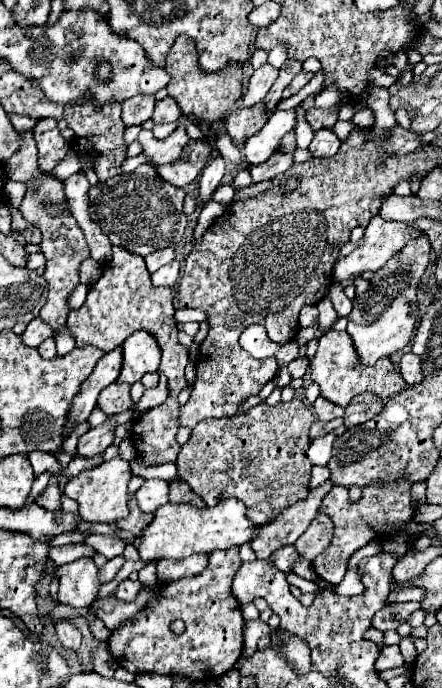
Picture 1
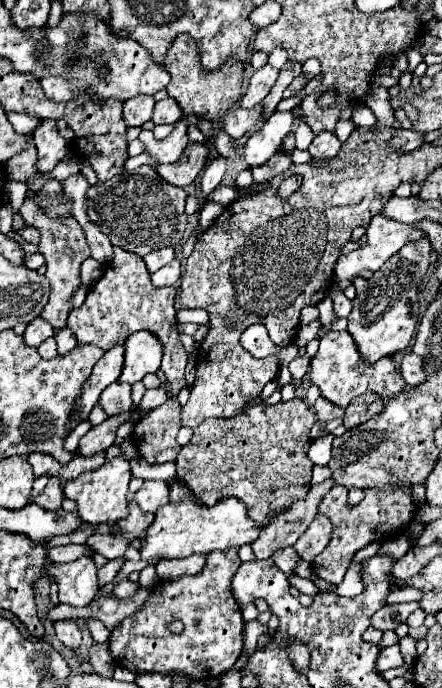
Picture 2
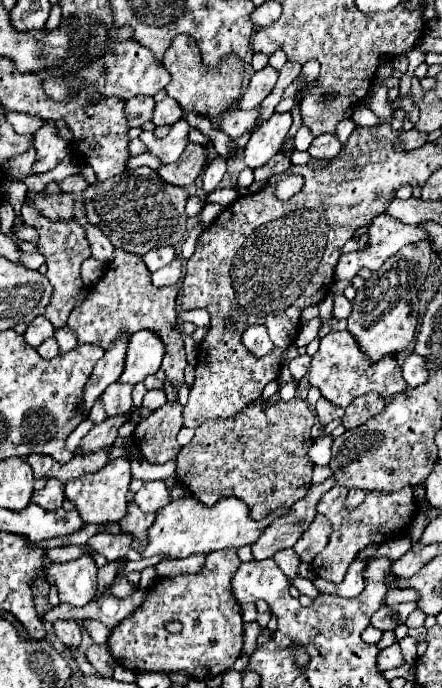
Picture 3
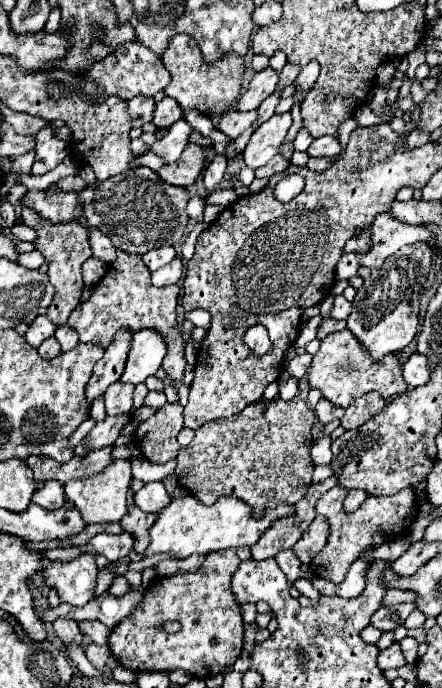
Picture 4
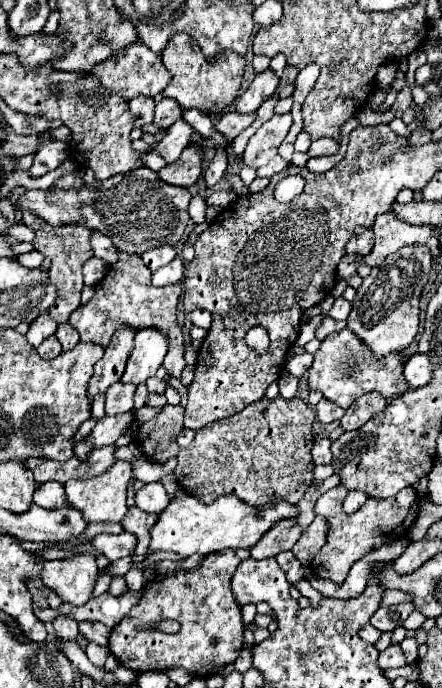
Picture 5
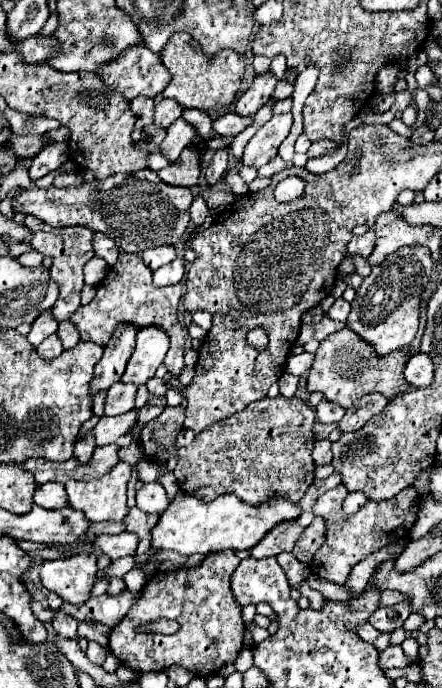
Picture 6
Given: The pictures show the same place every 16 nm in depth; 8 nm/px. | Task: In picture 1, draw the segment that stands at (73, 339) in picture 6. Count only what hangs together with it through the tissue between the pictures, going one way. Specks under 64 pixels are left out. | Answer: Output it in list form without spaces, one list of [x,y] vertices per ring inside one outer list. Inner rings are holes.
[[[66,328],[64,332],[60,332],[60,334],[56,335],[56,349],[59,356],[64,356],[75,348],[75,340],[68,328]]]

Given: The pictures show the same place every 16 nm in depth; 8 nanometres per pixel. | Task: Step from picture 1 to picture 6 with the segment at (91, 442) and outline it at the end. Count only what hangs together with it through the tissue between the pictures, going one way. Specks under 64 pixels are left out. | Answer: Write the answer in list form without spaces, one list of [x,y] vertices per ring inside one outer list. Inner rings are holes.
[[[130,410],[126,414],[120,416],[102,416],[100,422],[94,426],[92,434],[94,434],[94,444],[96,446],[106,446],[106,444],[114,444],[122,434],[126,434],[128,430],[132,430],[136,422],[136,410]]]

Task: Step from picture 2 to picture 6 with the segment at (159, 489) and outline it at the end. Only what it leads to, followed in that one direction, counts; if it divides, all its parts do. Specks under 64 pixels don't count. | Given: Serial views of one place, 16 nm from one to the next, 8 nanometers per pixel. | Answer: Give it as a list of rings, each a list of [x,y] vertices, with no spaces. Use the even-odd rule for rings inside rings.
[[[150,482],[150,484],[144,484],[138,492],[136,492],[136,506],[142,510],[142,512],[164,512],[166,506],[168,506],[168,496],[166,496],[166,490],[160,482]]]

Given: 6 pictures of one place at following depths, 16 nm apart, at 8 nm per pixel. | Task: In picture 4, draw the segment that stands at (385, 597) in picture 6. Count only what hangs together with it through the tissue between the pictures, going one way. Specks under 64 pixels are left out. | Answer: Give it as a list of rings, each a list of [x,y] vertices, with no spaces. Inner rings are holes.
[[[388,590],[384,596],[384,606],[398,604],[398,602],[414,602],[418,594],[414,590]]]

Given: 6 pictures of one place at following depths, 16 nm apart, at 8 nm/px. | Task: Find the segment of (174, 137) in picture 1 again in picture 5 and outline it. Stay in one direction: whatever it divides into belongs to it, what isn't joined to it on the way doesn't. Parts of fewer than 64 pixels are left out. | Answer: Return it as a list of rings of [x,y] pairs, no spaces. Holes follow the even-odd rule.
[[[180,118],[180,120],[176,120],[176,122],[168,128],[166,136],[162,138],[162,142],[156,142],[152,134],[142,134],[142,140],[144,140],[146,144],[150,144],[152,150],[154,150],[156,154],[160,154],[160,156],[170,164],[170,162],[176,162],[176,160],[180,158],[182,150],[190,144],[192,132],[194,132],[194,128],[192,128],[184,118]]]

